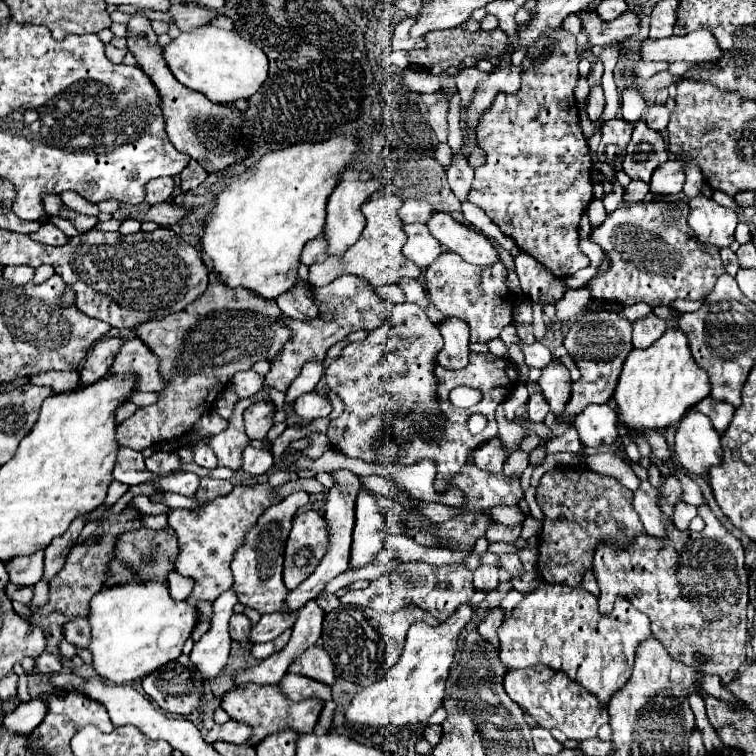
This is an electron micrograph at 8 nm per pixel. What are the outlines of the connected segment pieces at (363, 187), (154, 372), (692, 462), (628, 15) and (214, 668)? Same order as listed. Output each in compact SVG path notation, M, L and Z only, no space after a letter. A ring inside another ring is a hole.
M381 179L371 181L341 181L327 201L327 255L341 255L365 227L365 217L361 205L375 193L383 189Z
M129 339L121 347L111 373L137 373L141 391L161 391L165 389L165 381L161 381L159 373L159 357L143 345L141 339Z
M689 409L675 433L675 455L685 471L707 475L713 465L721 465L723 449L719 433L715 433L709 417Z
M627 9L617 21L603 21L597 17L597 13L587 13L579 11L579 19L583 21L583 29L589 37L591 45L601 45L601 47L617 47L621 55L627 53L627 39L639 33L639 15Z
M231 589L213 601L211 629L193 647L191 661L203 673L203 681L211 681L215 675L219 675L219 671L227 663L231 649L229 617L233 615L235 603L237 603L237 595Z

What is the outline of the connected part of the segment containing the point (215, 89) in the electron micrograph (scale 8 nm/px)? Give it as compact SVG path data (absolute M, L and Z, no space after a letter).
M213 25L193 29L191 33L181 33L165 47L165 61L177 81L189 89L201 91L215 103L233 103L237 99L249 99L267 79L269 59L251 41L241 39L235 31L225 31Z

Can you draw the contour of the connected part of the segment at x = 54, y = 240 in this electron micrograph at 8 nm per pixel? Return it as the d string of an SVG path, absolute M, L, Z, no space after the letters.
M43 223L41 229L31 235L31 239L37 241L37 243L53 245L53 247L61 247L61 245L65 245L69 241L69 237L61 229L57 229L55 225L51 225L51 223Z

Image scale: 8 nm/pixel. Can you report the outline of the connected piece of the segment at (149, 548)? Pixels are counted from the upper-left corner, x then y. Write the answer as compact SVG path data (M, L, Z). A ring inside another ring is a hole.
M141 527L131 533L123 533L119 537L119 543L115 547L115 559L109 565L109 577L107 577L107 587L125 583L127 579L151 579L151 577L167 577L169 569L173 567L175 559L179 555L179 545L177 545L177 535L167 529L167 531L155 531Z

